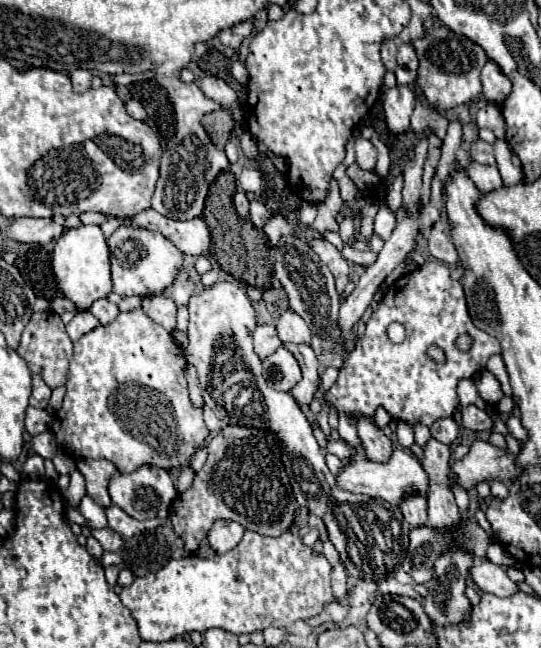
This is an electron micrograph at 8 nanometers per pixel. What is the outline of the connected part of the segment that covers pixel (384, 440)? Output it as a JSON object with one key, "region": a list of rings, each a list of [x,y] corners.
{"region":[[[359,416],[355,420],[355,426],[357,426],[357,432],[363,440],[367,458],[373,462],[381,462],[381,464],[389,462],[389,458],[393,454],[393,442],[383,434],[383,430],[379,430],[373,424],[373,420],[367,420],[363,416]]]}

